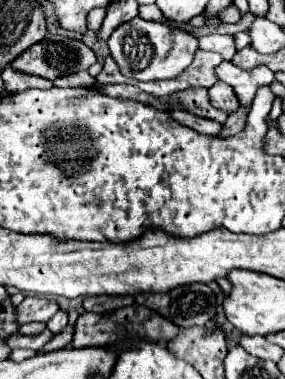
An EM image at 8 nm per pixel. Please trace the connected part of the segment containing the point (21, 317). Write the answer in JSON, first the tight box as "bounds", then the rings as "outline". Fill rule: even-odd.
{"bounds":[16,295,60,325],"outline":[[[28,295],[16,307],[16,321],[20,325],[30,322],[48,323],[58,309],[60,307],[58,307],[58,303],[52,297],[34,297],[34,295]]]}

